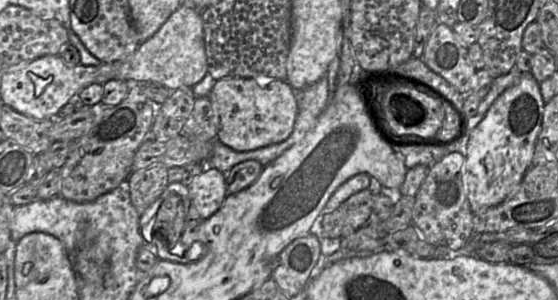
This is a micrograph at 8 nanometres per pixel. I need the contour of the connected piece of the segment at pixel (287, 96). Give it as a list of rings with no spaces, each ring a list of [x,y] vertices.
[[[224,78],[215,82],[208,97],[216,116],[217,140],[235,151],[250,151],[280,143],[294,129],[298,113],[296,91],[285,80]]]

